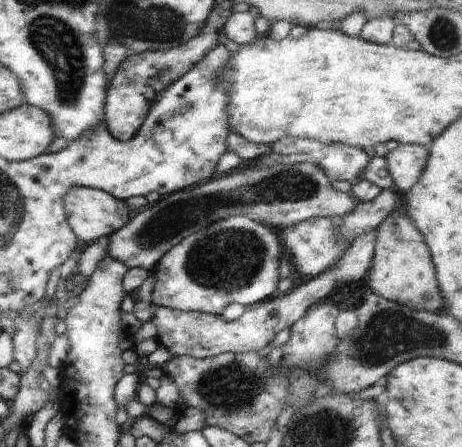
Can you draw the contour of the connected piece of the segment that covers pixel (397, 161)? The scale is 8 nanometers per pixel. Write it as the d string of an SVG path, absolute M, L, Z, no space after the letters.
M411 143L390 146L384 158L387 160L394 186L403 192L410 192L419 182L421 172L427 164L427 152L428 150L423 146Z

